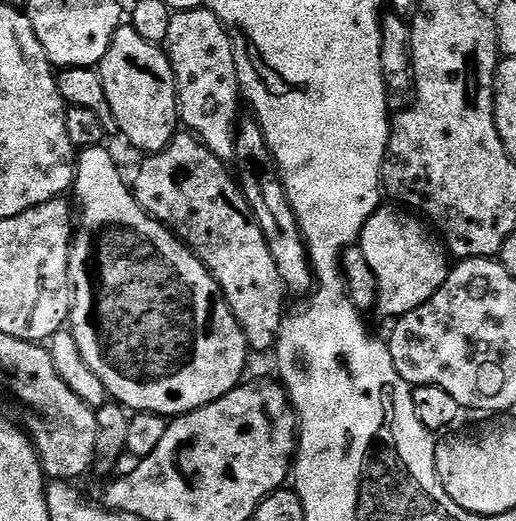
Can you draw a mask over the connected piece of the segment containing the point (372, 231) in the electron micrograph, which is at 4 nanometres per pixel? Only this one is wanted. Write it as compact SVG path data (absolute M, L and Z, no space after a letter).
M379 206L372 218L368 218L368 222L362 227L360 246L364 250L364 258L368 258L368 266L372 266L372 274L376 274L377 311L386 316L401 318L428 302L428 298L432 298L432 294L440 290L440 286L448 278L452 264L448 259L447 249L413 211L403 210L398 206L386 207Z

